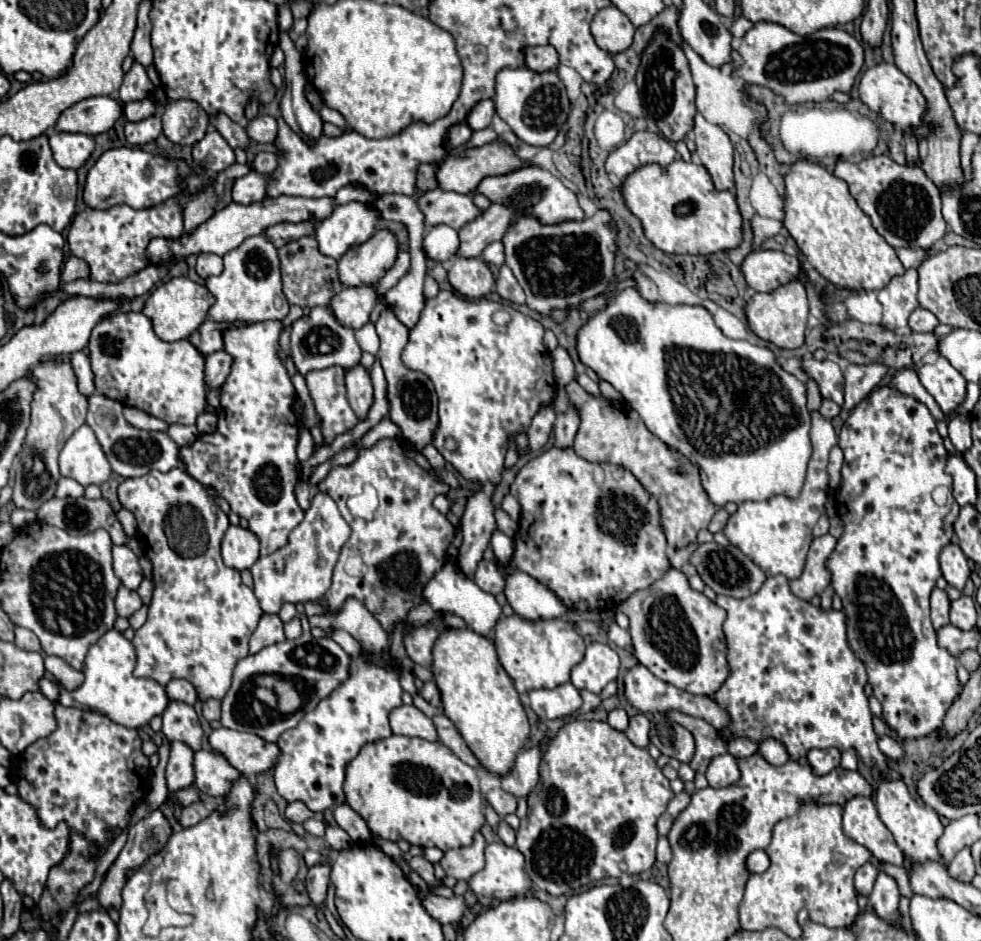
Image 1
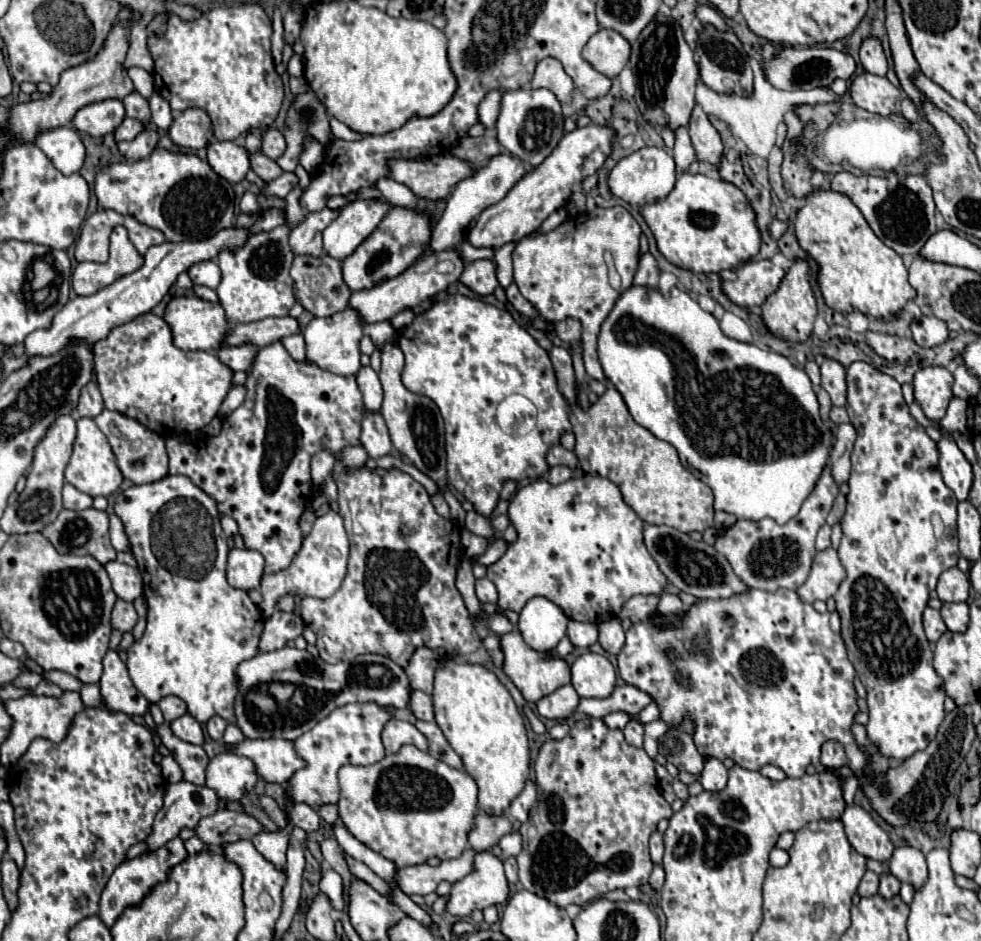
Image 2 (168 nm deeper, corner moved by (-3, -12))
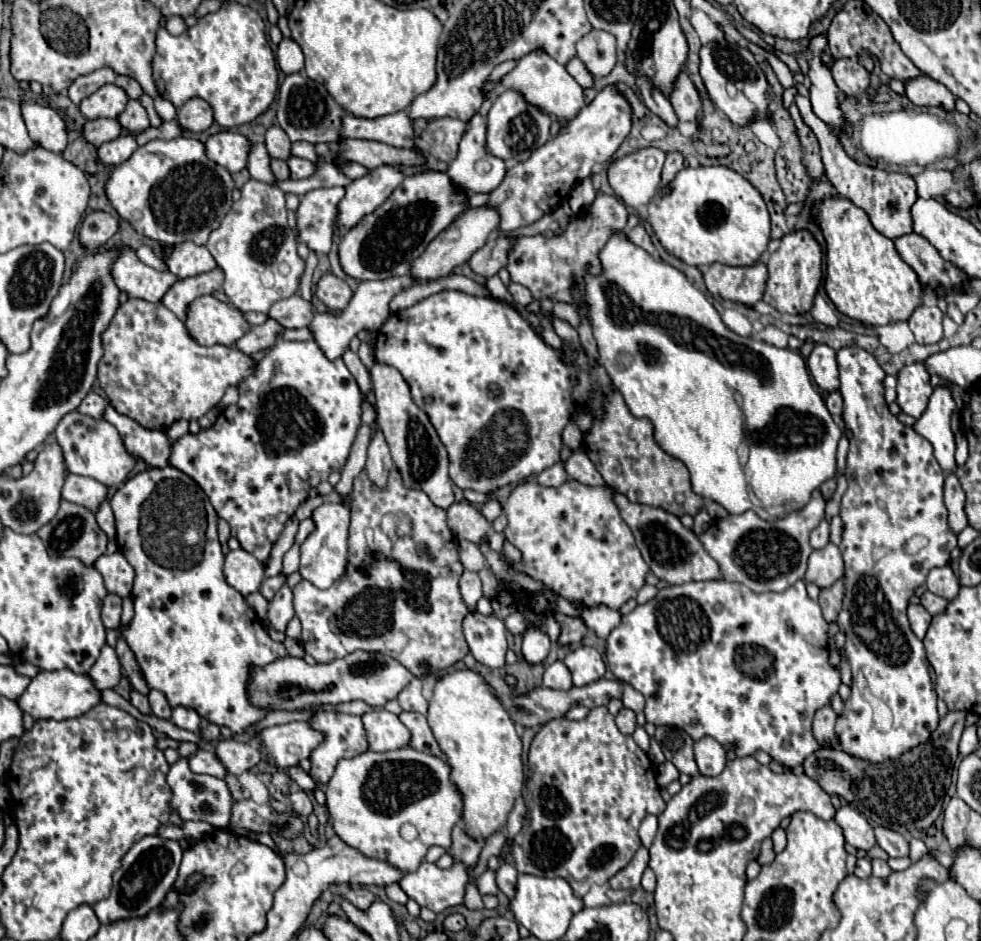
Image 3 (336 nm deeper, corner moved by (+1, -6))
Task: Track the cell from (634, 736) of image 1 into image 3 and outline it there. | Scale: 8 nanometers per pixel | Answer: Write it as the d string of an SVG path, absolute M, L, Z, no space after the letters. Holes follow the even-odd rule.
M621 708L619 714L615 716L615 724L623 734L633 734L633 730L637 726L635 724L635 712L629 710L629 708Z

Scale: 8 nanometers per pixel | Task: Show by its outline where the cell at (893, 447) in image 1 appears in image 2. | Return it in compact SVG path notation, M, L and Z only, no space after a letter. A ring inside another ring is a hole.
M853 362L847 368L847 412L849 418L857 430L857 440L855 440L855 448L851 452L851 476L849 476L849 494L847 494L847 510L845 516L841 520L841 528L843 528L843 538L841 538L841 546L839 546L839 558L841 564L847 572L845 580L839 584L837 594L835 594L835 602L837 602L837 612L841 616L841 638L847 646L847 656L851 660L851 664L857 670L857 676L861 678L861 682L867 686L867 704L869 704L869 724L867 724L867 734L873 740L875 746L879 746L881 754L889 756L889 758L897 758L897 760L907 760L909 756L913 756L917 750L923 750L935 736L937 730L945 718L945 688L943 688L943 678L935 672L933 668L933 650L929 646L929 640L925 638L923 632L923 610L927 608L927 602L930 599L930 587L936 587L939 576L943 570L957 566L959 560L959 538L957 538L957 498L955 494L951 494L951 490L945 486L941 470L939 470L939 448L937 442L933 442L929 438L929 434L925 432L925 428L909 414L909 406L903 400L901 394L901 384L895 382L893 378L887 378L887 374L879 374L879 370L875 370L873 366L867 366L865 362ZM937 512L945 524L945 530L941 536L935 534L933 526L931 526L931 514Z

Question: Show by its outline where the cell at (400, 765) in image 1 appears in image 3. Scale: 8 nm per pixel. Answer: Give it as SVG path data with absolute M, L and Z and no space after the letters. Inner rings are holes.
M409 746L391 752L363 752L355 758L341 758L335 774L325 784L327 808L335 834L351 848L359 850L367 858L375 858L391 864L401 872L415 872L425 858L425 852L437 844L443 848L451 846L451 828L461 820L463 800L457 788L449 780L449 764L443 758L417 752ZM403 832L415 832L413 838Z

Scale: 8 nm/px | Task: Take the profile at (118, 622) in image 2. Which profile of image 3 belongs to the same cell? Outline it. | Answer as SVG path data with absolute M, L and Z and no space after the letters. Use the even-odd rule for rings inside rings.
M115 594L105 596L103 608L101 608L101 620L107 630L119 628L119 622L121 622L121 598L119 596Z

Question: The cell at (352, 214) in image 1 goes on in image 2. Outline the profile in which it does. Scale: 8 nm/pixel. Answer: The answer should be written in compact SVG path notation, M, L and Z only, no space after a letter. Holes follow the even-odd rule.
M377 200L349 202L323 230L323 250L335 260L345 260L379 226L387 212L389 204Z

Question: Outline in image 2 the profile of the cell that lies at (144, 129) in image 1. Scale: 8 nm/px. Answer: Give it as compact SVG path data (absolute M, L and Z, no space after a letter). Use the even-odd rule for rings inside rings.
M145 130L129 142L119 142L119 152L127 160L143 160L157 148L157 142L159 142L159 134L153 130Z

